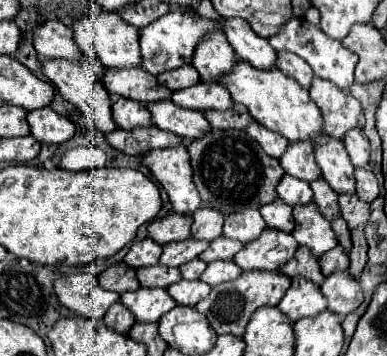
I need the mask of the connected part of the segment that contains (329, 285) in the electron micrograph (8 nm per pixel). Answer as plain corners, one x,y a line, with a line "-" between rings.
347,270
331,272
321,284
323,296
327,298
327,308
341,318
353,312
363,302
363,292
359,280
353,278

